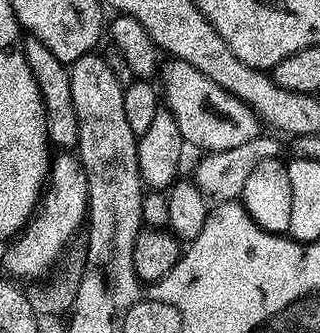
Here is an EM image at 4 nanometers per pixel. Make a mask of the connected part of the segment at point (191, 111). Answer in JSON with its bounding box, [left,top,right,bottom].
[161,60,261,153]

